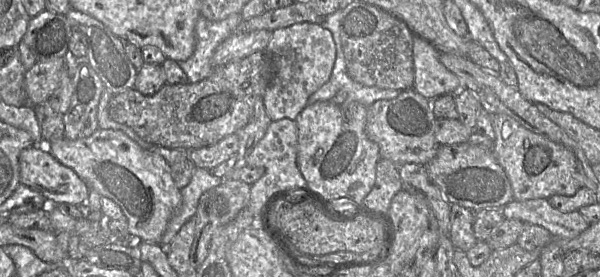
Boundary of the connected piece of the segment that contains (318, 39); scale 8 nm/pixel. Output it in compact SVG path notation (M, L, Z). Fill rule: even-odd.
M297 23L273 31L265 51L271 57L274 72L263 97L266 112L272 121L284 118L296 120L307 106L309 97L332 75L336 60L333 35L321 24Z

